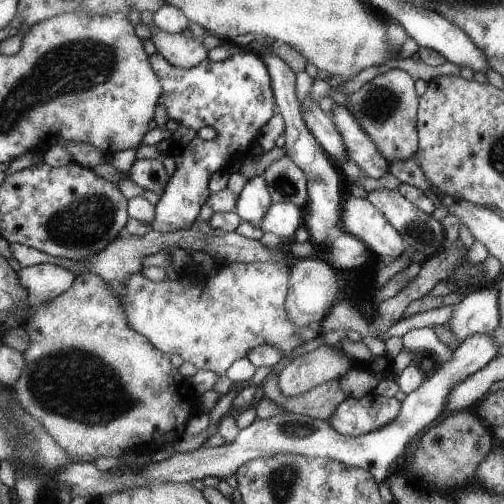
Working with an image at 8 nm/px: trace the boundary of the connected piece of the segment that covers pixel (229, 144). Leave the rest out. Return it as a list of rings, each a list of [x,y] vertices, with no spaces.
[[[246,52],[232,55],[230,58],[227,58],[226,60],[223,61],[218,61],[214,62],[211,60],[208,60],[207,58],[204,59],[198,66],[195,67],[190,67],[189,69],[181,69],[178,67],[175,67],[174,65],[171,65],[169,61],[165,59],[162,55],[157,53],[154,53],[151,57],[151,64],[153,68],[158,68],[158,76],[162,76],[162,82],[161,84],[166,84],[166,102],[162,100],[164,106],[166,106],[166,110],[168,112],[168,116],[172,120],[176,120],[176,122],[179,125],[184,125],[185,127],[195,129],[198,131],[200,128],[203,126],[212,126],[212,128],[215,128],[218,137],[215,139],[212,139],[211,141],[205,141],[202,142],[202,139],[198,139],[194,137],[188,144],[185,146],[180,147],[182,149],[182,154],[174,154],[175,157],[175,164],[176,164],[176,169],[174,174],[171,176],[169,181],[167,182],[167,185],[165,186],[165,189],[163,190],[163,193],[161,194],[160,199],[155,205],[155,217],[154,220],[151,222],[151,228],[152,230],[166,234],[166,233],[173,233],[174,231],[187,231],[188,229],[195,228],[194,226],[194,220],[196,218],[200,218],[198,214],[200,214],[200,208],[202,208],[202,205],[204,202],[207,202],[208,194],[211,194],[212,192],[208,192],[208,182],[210,182],[210,176],[214,174],[214,172],[222,172],[224,168],[226,168],[226,162],[228,160],[233,160],[233,158],[236,158],[236,156],[239,156],[239,161],[240,154],[244,154],[246,150],[248,150],[248,146],[258,138],[258,134],[260,134],[260,128],[274,116],[274,92],[273,92],[273,86],[270,86],[270,77],[268,76],[268,71],[266,70],[266,64],[262,64],[262,59],[260,54],[256,52]]]

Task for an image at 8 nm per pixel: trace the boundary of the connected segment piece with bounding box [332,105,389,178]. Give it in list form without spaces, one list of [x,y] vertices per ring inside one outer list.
[[[335,106],[332,120],[341,132],[350,160],[354,160],[365,176],[380,178],[389,170],[389,162],[382,156],[371,136],[361,127],[357,117],[345,107]]]

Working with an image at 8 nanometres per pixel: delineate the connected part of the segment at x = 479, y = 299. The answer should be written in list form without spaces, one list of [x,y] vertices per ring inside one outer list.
[[[497,284],[472,290],[461,302],[454,305],[452,318],[449,320],[450,330],[457,338],[455,348],[469,336],[493,332],[500,325],[499,320]]]

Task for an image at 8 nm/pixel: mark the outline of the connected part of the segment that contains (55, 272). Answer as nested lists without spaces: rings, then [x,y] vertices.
[[[51,263],[22,267],[18,284],[28,293],[28,302],[34,309],[66,292],[76,277],[72,271]]]

